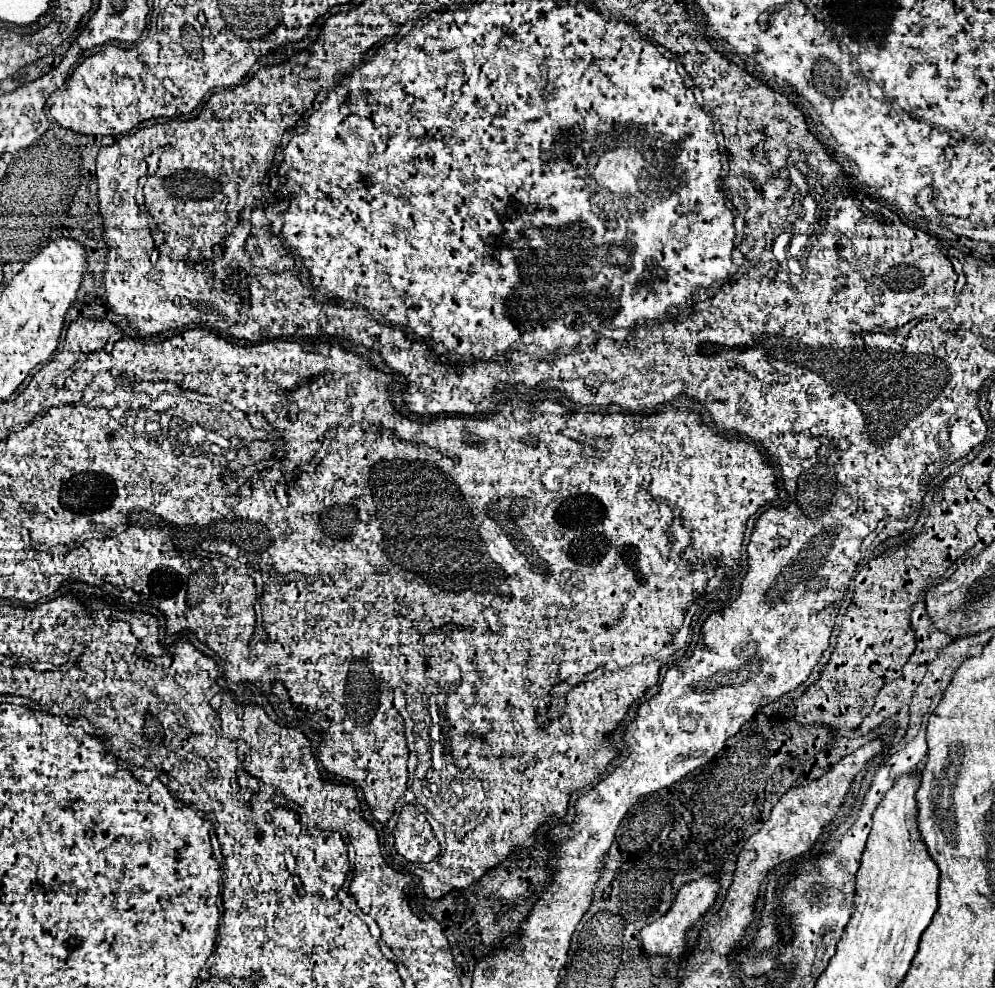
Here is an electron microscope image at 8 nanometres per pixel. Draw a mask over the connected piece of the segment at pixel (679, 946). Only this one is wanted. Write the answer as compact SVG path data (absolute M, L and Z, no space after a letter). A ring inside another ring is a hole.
M705 876L705 878L699 878L699 880L683 886L679 890L671 910L663 918L649 924L641 932L641 942L643 942L643 948L647 950L647 954L663 954L663 956L669 956L673 962L679 964L681 954L685 952L685 932L687 932L687 928L691 924L695 924L697 920L701 920L703 912L713 906L713 902L717 898L717 892L719 892L719 880L715 876Z

